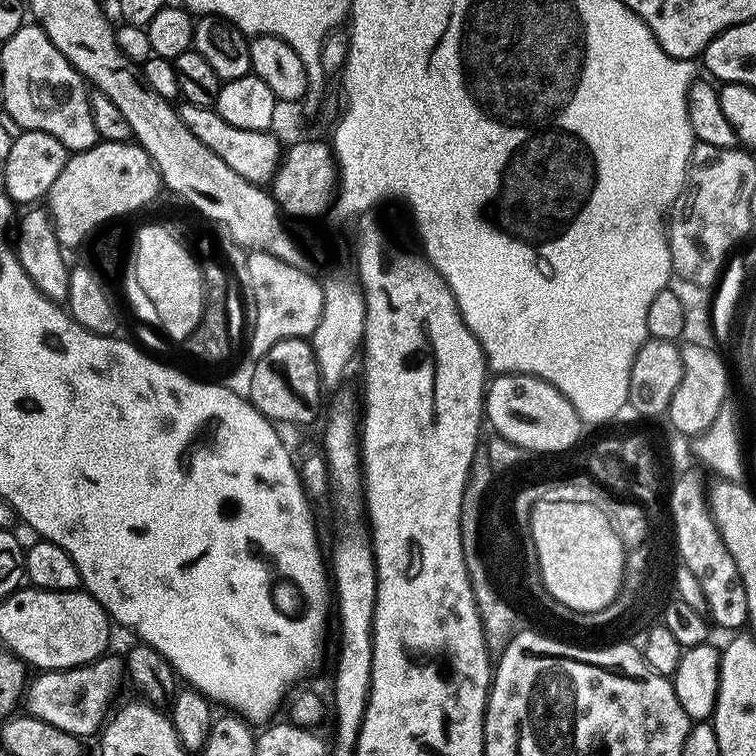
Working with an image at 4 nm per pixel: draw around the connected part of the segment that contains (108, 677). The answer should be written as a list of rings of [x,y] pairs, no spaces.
[[[105,654],[91,664],[77,668],[59,668],[57,672],[44,670],[33,675],[26,685],[22,701],[27,715],[50,722],[50,726],[58,726],[58,730],[66,730],[71,736],[95,737],[113,707],[112,695],[120,684],[120,676],[122,680],[126,672],[121,657],[119,660],[112,655]]]

